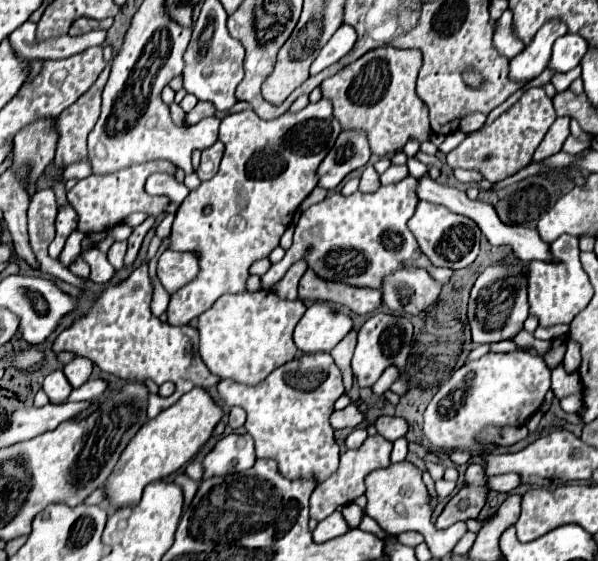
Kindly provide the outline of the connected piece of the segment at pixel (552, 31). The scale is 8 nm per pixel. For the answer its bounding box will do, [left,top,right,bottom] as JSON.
[510,19,568,79]

